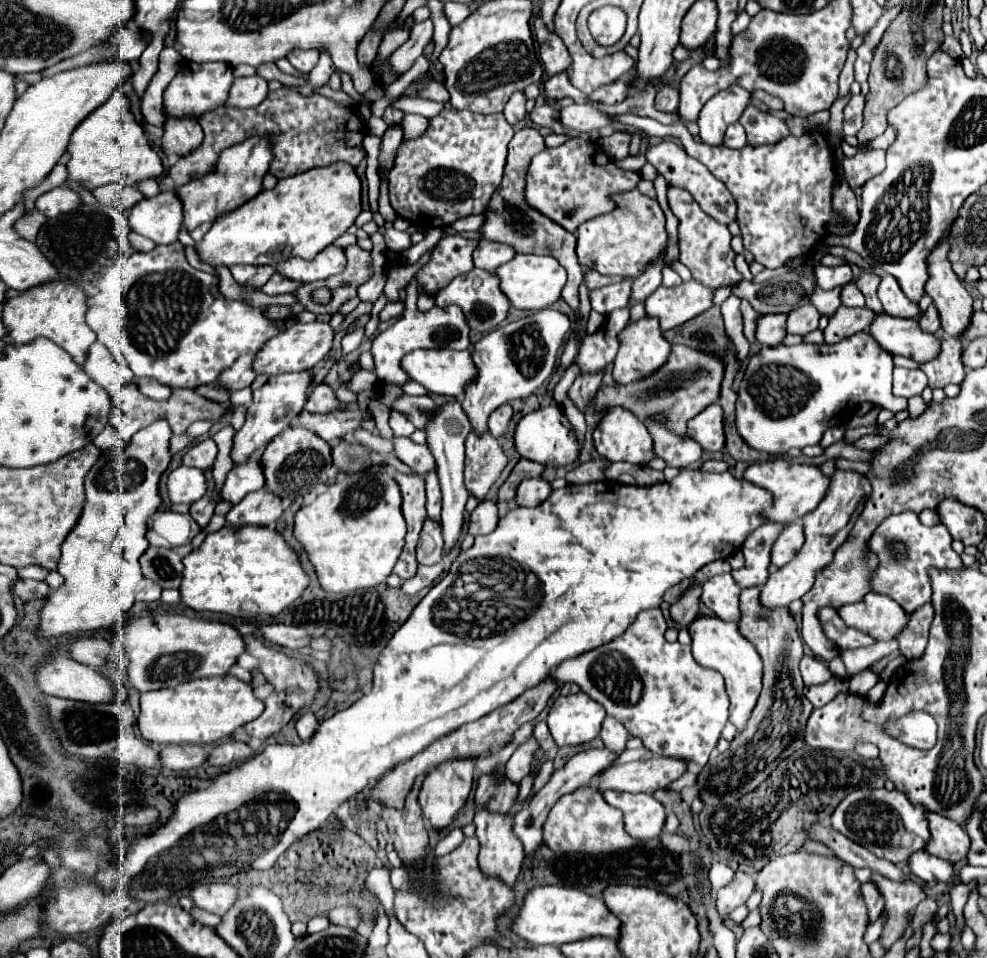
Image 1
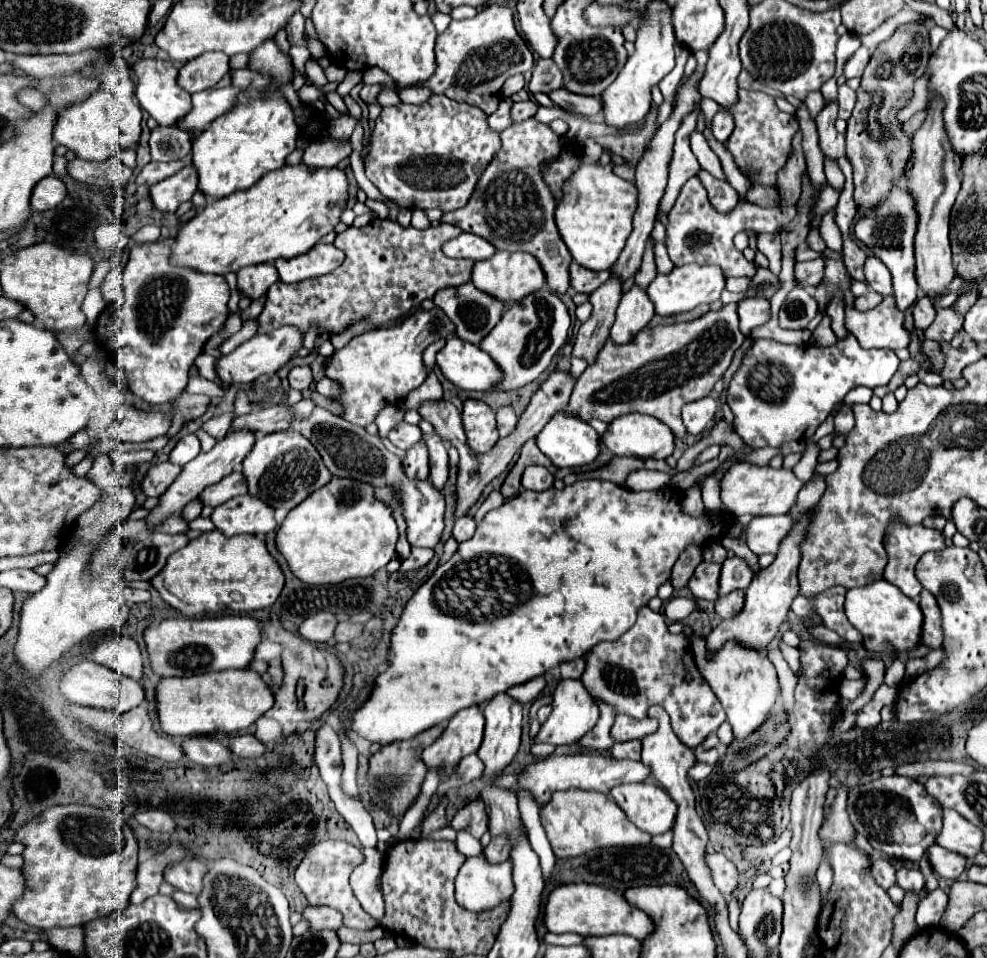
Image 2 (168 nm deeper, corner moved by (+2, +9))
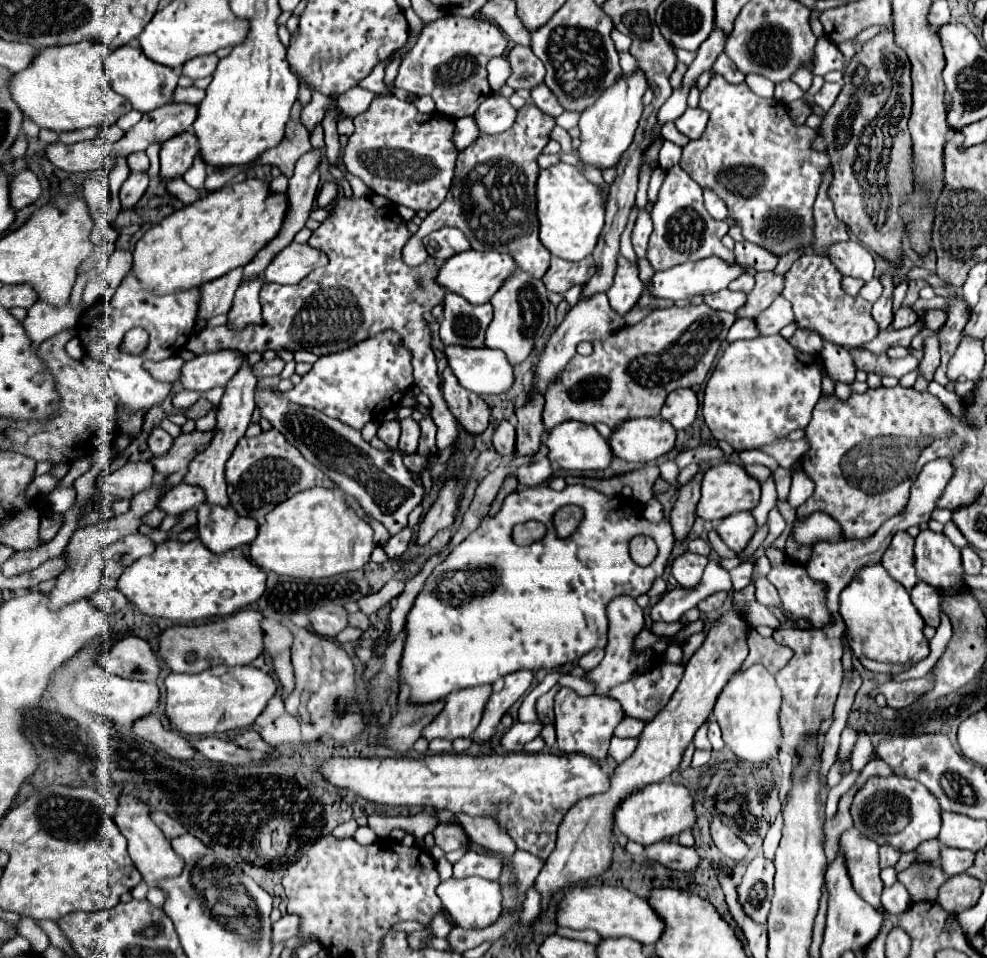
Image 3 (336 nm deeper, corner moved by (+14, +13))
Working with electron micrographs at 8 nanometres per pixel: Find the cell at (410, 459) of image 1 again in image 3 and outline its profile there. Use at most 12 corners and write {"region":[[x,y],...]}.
{"region":[[382,421],[378,439],[388,447],[398,447],[400,423]]}

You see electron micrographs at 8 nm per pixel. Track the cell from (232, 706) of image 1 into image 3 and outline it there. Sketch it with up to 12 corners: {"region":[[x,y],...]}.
{"region":[[248,667],[166,677],[184,735],[250,727],[278,685]]}

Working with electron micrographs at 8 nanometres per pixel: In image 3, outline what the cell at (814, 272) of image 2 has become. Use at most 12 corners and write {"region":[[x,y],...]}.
{"region":[[756,273],[738,317],[756,319],[780,295],[784,275]]}

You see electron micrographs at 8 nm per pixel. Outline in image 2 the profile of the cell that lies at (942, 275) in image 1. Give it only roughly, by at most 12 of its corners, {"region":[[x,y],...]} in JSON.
{"region":[[940,101],[916,131],[916,281],[936,297],[956,275],[948,231],[960,191]]}

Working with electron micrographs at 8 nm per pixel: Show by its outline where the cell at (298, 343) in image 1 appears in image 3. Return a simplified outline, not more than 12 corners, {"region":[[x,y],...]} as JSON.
{"region":[[232,349],[184,363],[180,383],[190,391],[224,387],[240,369]]}

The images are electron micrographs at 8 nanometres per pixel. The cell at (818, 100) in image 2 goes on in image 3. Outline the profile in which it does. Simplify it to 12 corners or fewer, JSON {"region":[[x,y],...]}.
{"region":[[798,67],[792,81],[808,91],[812,73],[808,67]]}

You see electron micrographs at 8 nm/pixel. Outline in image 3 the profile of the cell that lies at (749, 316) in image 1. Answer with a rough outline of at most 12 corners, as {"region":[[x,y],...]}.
{"region":[[674,305],[574,355],[544,429],[614,429],[706,381],[736,315]]}

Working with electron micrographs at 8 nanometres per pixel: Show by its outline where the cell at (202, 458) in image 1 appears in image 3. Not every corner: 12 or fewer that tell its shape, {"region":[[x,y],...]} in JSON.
{"region":[[154,427],[148,447],[154,455],[166,453],[172,445],[164,429]]}

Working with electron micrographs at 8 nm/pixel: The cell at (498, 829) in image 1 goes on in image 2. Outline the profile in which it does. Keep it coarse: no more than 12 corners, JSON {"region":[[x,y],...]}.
{"region":[[468,857],[456,901],[470,911],[514,893],[512,861]]}

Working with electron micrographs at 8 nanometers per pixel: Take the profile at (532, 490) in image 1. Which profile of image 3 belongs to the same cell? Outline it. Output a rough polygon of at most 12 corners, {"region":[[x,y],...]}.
{"region":[[546,457],[522,465],[516,473],[520,485],[536,487],[554,477]]}

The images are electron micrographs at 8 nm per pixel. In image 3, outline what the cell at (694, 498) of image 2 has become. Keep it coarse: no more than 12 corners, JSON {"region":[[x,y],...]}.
{"region":[[674,461],[660,465],[660,475],[666,483],[676,483],[678,465]]}

